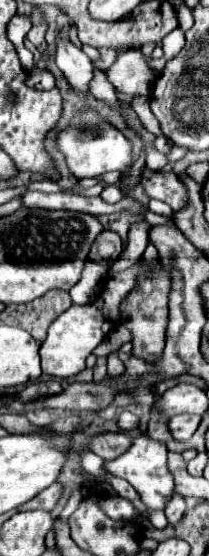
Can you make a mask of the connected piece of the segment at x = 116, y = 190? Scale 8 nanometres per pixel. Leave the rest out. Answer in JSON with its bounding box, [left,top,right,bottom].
[101,186,123,204]

